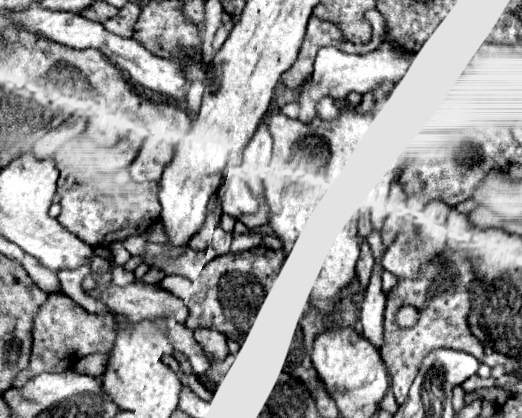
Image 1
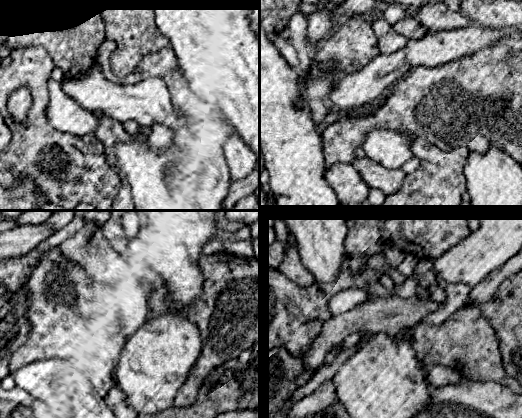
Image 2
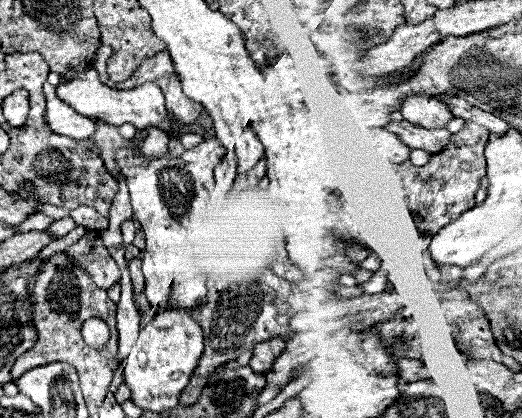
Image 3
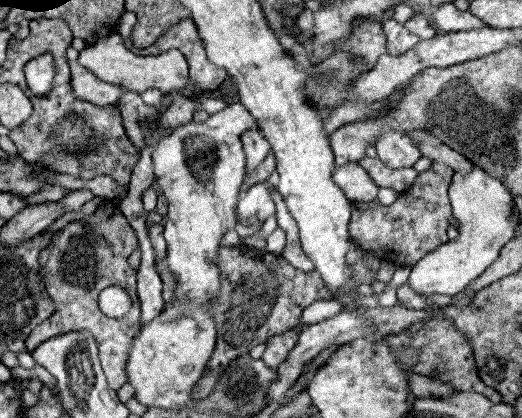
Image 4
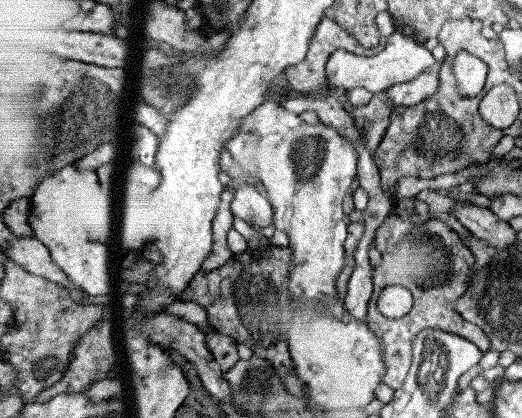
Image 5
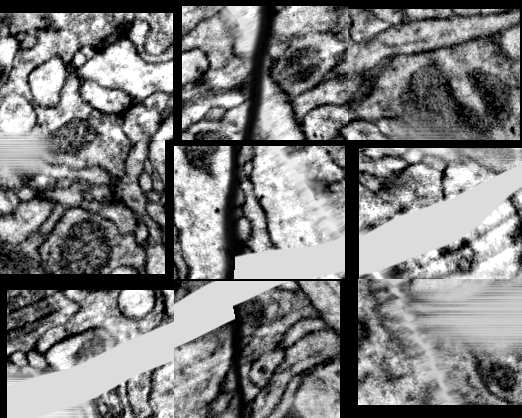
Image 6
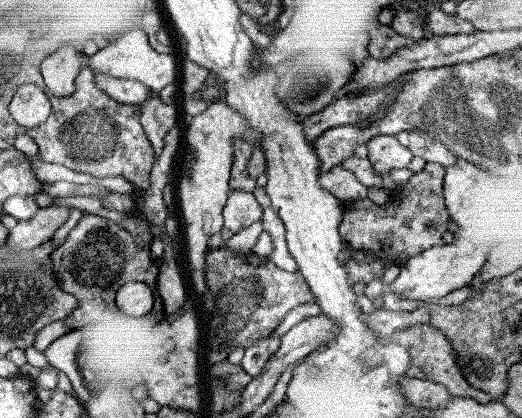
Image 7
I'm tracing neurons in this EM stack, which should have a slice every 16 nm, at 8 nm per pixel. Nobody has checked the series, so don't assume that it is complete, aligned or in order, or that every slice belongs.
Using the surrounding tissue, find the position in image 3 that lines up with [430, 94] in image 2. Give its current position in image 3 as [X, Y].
[462, 61]

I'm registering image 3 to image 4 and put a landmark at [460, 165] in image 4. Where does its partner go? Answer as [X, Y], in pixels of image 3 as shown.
[495, 125]

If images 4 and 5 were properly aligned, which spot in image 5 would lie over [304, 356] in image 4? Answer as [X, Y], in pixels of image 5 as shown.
[195, 356]

